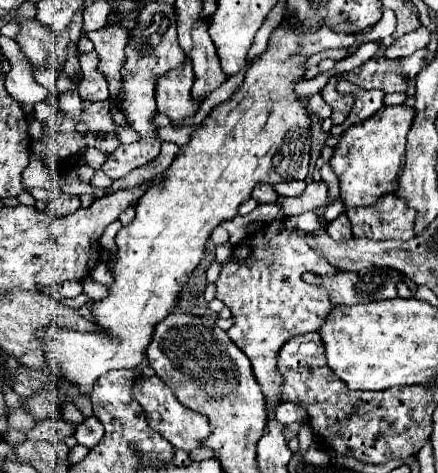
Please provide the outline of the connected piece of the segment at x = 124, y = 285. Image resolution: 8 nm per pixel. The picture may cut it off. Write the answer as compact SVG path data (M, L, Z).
M287 18L273 30L267 50L251 62L239 90L227 102L215 106L207 114L207 118L191 134L191 140L179 148L179 158L175 158L175 162L167 168L167 172L163 174L163 182L151 186L141 196L135 208L135 218L117 232L115 264L109 268L109 272L113 274L113 284L107 288L109 292L105 298L91 302L89 306L89 312L99 332L75 332L55 324L37 330L37 338L45 350L45 362L49 364L55 380L43 386L41 394L33 394L31 398L21 402L21 408L29 412L35 422L53 420L65 402L73 402L67 388L75 390L75 394L89 396L93 384L101 374L121 368L139 368L145 362L145 352L151 344L155 326L165 320L171 308L181 300L181 292L187 286L189 276L199 266L211 232L219 224L237 216L237 208L251 198L251 192L257 184L305 180L305 176L309 174L311 154L311 114L307 112L301 98L295 94L295 86L297 82L305 80L303 66L309 56L329 48L349 48L353 46L353 42L353 34L335 32L331 28L319 28L315 32L295 32L291 18Z

